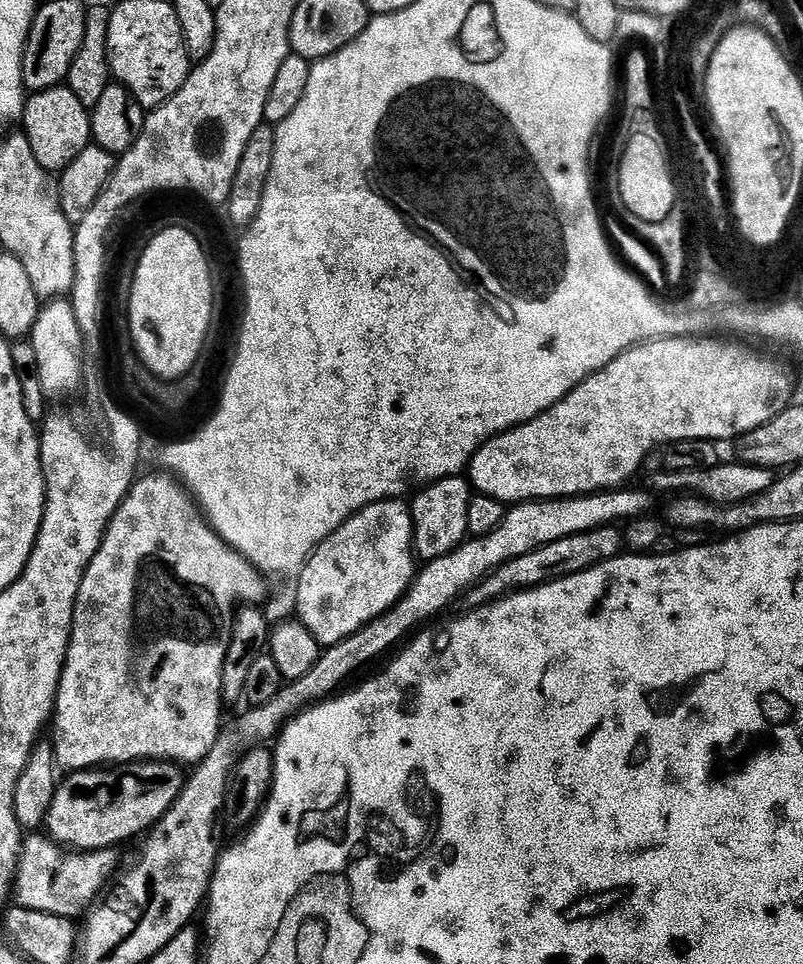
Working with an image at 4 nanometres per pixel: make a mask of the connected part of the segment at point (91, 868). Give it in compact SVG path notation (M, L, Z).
M33 835L22 853L24 865L21 866L17 878L16 875L14 878L16 892L20 895L17 896L19 903L28 904L38 910L50 910L67 920L80 915L83 917L109 887L113 879L112 871L116 868L116 854L112 850L99 852L69 850L63 846L57 847L47 835Z

